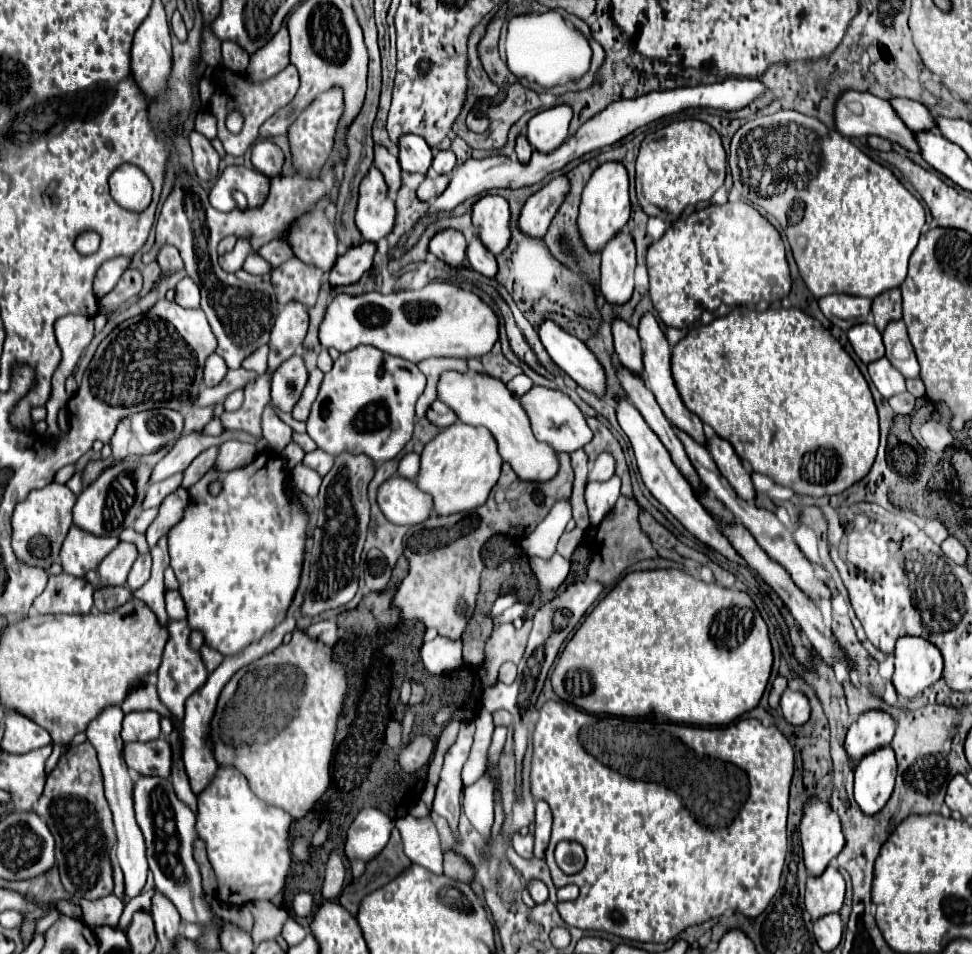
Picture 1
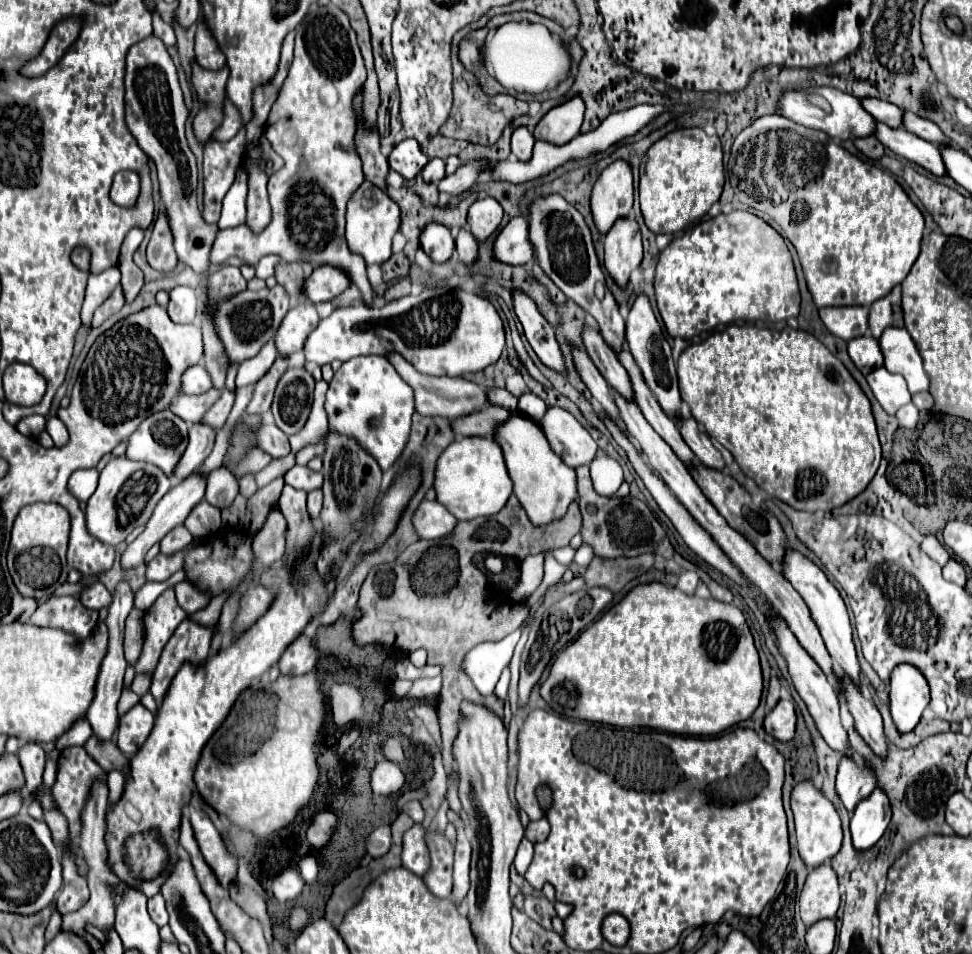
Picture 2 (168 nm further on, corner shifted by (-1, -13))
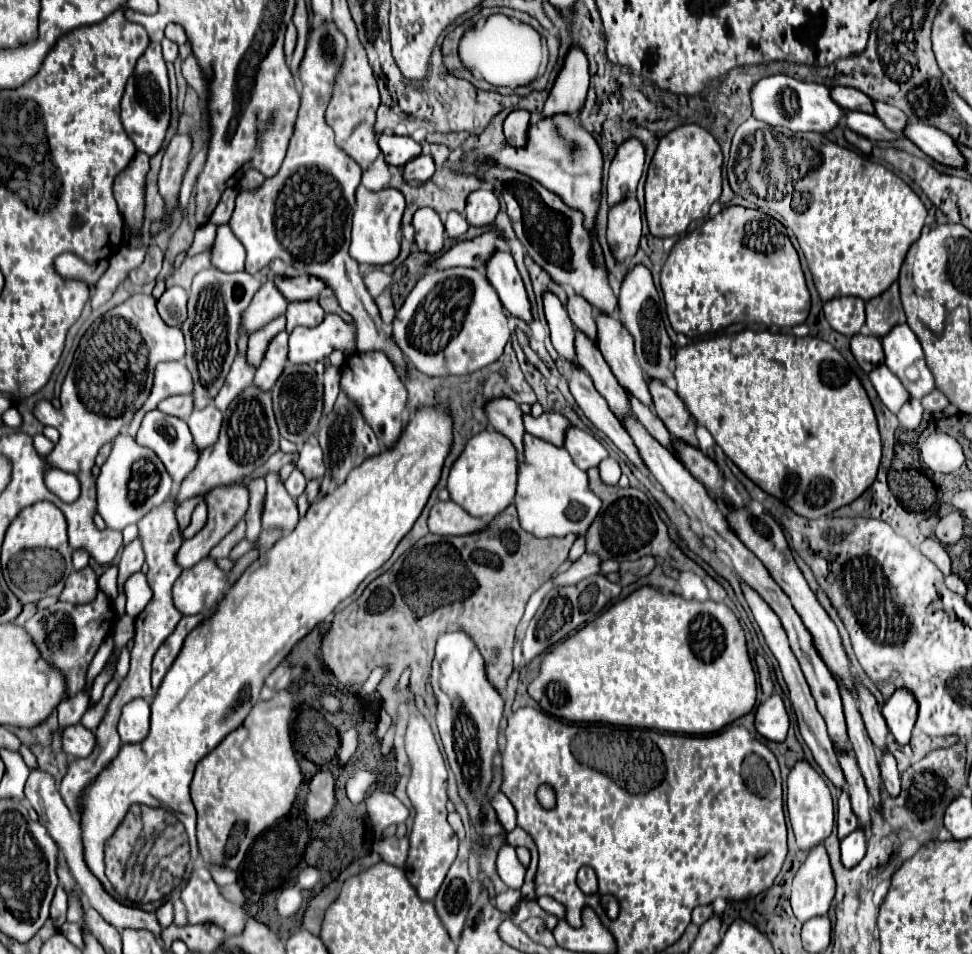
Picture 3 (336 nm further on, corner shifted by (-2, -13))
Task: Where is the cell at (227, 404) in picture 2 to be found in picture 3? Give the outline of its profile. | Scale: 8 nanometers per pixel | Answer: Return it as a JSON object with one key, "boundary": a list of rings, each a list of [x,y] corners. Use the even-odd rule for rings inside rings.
{"boundary":[[[238,354],[232,368],[230,368],[230,374],[226,378],[226,384],[222,386],[222,390],[218,392],[218,396],[214,398],[214,404],[224,412],[228,408],[228,404],[244,390],[252,384],[254,380],[254,366],[250,366],[246,362],[246,356],[244,354]]]}

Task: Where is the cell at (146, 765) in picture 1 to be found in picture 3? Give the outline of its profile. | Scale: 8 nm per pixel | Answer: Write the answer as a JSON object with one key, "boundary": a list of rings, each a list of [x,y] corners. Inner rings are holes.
{"boundary":[[[82,724],[68,726],[68,728],[60,730],[58,734],[60,734],[60,738],[62,738],[62,750],[68,754],[70,760],[90,756],[90,752],[92,752],[94,746],[96,746],[94,732],[88,730],[88,728],[84,728]]]}

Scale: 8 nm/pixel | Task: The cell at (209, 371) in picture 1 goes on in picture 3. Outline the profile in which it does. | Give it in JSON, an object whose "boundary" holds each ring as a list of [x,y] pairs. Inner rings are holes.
{"boundary":[[[160,362],[154,372],[154,384],[148,402],[144,402],[144,408],[140,408],[134,415],[128,429],[129,434],[132,437],[136,436],[144,414],[156,408],[160,400],[172,394],[190,394],[190,392],[192,392],[192,378],[186,366],[182,362]]]}

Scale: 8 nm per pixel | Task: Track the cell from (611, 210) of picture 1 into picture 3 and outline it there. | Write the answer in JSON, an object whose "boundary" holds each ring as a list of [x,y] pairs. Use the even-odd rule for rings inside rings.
{"boundary":[[[628,138],[616,152],[608,172],[608,204],[618,204],[626,196],[636,194],[638,180],[644,170],[646,148],[638,138]]]}

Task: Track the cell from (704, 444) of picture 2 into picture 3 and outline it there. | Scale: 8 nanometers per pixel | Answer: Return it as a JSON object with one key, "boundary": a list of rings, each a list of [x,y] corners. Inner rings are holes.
{"boundary":[[[648,380],[648,390],[652,392],[654,412],[660,416],[664,426],[670,434],[674,434],[678,440],[684,440],[692,446],[698,446],[698,440],[694,436],[694,422],[690,412],[686,410],[684,402],[676,396],[674,390],[664,386],[660,380]]]}

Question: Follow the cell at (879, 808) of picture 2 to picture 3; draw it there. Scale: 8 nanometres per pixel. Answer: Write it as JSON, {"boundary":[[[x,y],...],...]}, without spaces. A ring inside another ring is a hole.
{"boundary":[[[856,830],[840,842],[840,862],[846,868],[856,866],[866,854],[866,832]]]}

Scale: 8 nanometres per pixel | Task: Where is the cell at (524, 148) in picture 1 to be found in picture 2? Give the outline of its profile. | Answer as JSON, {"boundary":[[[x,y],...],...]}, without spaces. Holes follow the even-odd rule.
{"boundary":[[[517,128],[511,138],[511,152],[517,156],[517,160],[531,160],[535,138],[527,128]]]}

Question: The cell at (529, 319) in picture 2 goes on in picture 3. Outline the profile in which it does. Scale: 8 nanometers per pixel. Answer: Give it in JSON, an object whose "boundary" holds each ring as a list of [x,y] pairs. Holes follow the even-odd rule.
{"boundary":[[[496,250],[490,260],[486,262],[486,278],[496,288],[502,304],[508,312],[520,316],[526,324],[532,322],[530,314],[530,300],[524,290],[524,282],[518,274],[514,258],[506,250]]]}

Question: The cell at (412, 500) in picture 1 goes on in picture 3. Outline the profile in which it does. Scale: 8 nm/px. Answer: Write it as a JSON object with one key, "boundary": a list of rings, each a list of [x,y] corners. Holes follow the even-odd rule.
{"boundary":[[[436,502],[430,510],[428,528],[432,534],[446,536],[466,536],[472,532],[480,532],[480,528],[488,528],[488,522],[482,518],[472,518],[464,512],[456,502]]]}

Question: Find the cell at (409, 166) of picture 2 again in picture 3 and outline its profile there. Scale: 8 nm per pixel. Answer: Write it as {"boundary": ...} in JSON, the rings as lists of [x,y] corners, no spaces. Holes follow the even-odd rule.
{"boundary":[[[380,134],[378,146],[384,154],[384,160],[392,166],[404,166],[408,160],[420,154],[420,144],[414,142],[410,136],[396,136],[396,134]]]}

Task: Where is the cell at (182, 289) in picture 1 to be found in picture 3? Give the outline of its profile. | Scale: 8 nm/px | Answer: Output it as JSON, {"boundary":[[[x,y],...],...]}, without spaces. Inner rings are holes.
{"boundary":[[[180,286],[166,288],[166,292],[156,302],[160,318],[170,326],[178,326],[180,322],[184,322],[186,320],[186,300],[188,300],[188,294],[184,288]]]}

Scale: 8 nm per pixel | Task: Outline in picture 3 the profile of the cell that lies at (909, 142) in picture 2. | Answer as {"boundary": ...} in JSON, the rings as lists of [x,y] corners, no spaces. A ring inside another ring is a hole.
{"boundary":[[[846,112],[844,124],[858,132],[860,136],[866,136],[870,140],[894,140],[894,134],[884,128],[884,124],[874,116],[874,114],[864,114],[864,112]]]}

